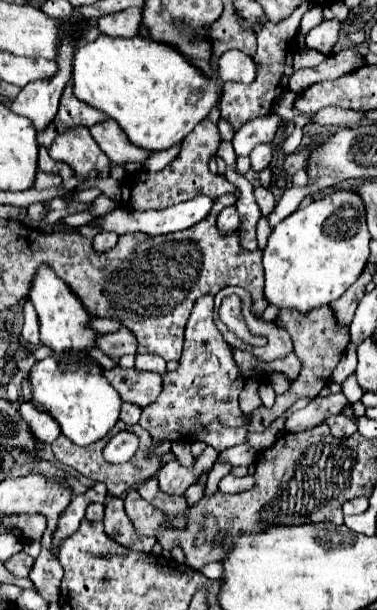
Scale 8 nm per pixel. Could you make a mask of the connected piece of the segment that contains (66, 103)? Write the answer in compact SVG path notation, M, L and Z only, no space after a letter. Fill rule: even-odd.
M72 80L66 84L64 88L64 94L62 94L62 100L60 100L60 110L58 110L58 116L54 118L54 122L44 130L44 132L38 132L38 144L44 146L44 148L50 148L56 134L62 134L62 132L68 132L68 130L74 130L76 126L86 126L86 128L92 128L94 124L100 124L104 122L104 114L100 114L100 110L80 102L74 94L72 94Z

